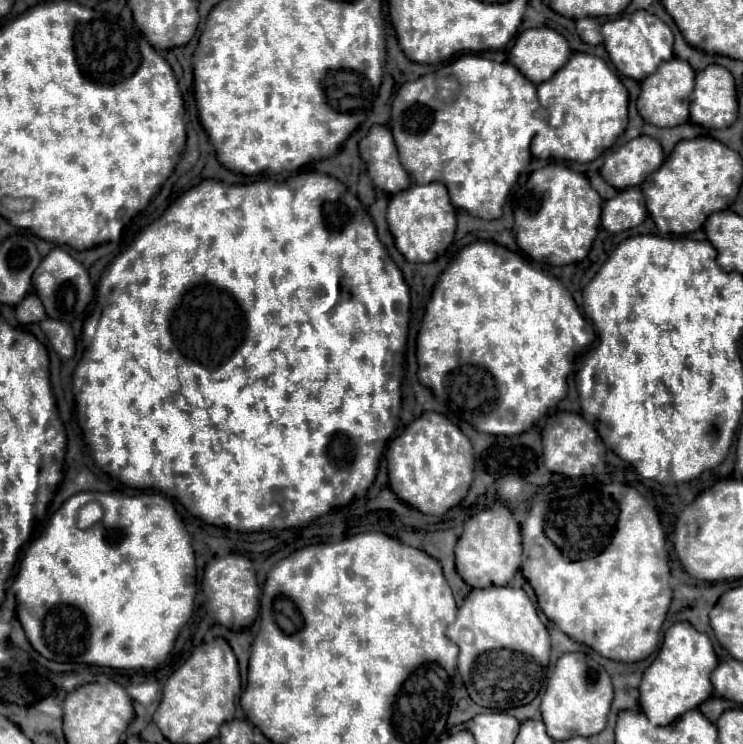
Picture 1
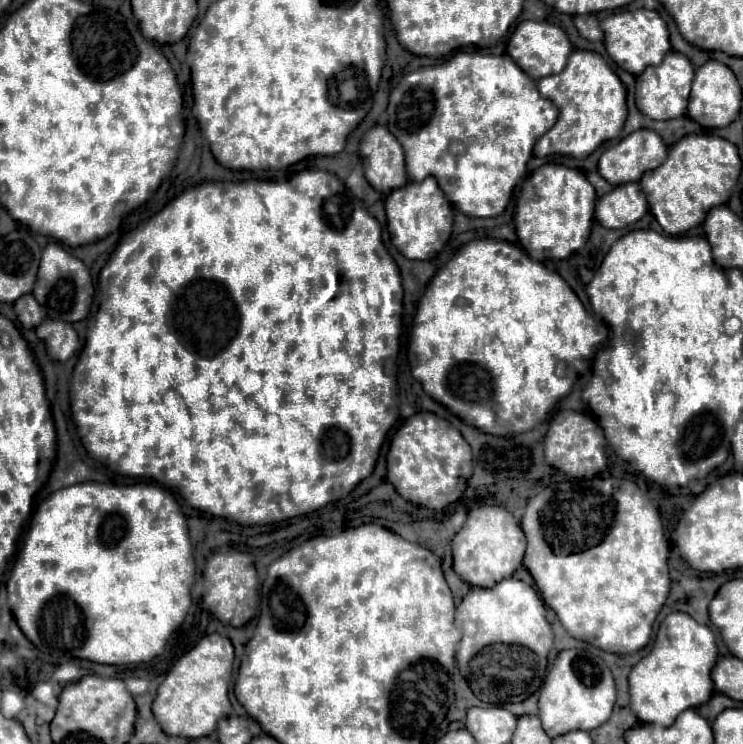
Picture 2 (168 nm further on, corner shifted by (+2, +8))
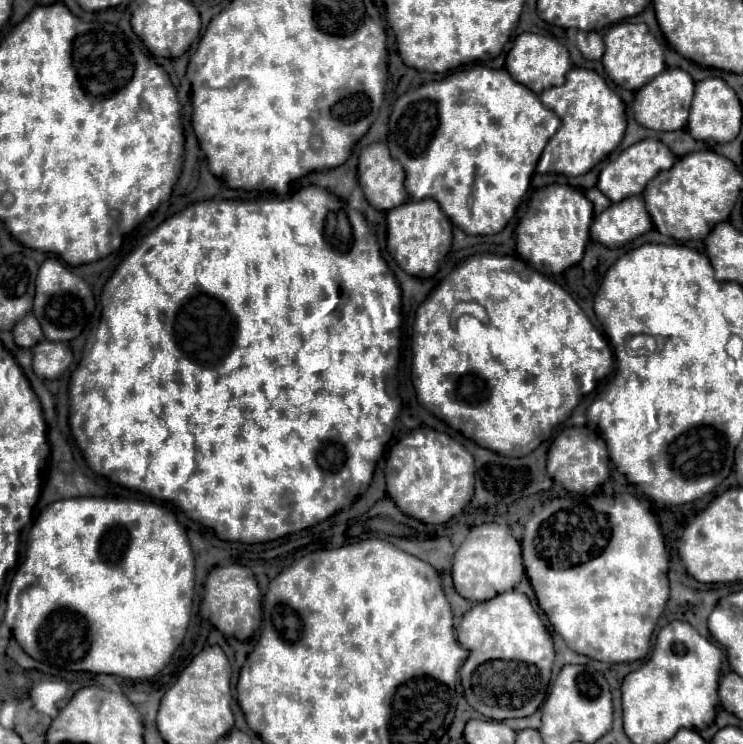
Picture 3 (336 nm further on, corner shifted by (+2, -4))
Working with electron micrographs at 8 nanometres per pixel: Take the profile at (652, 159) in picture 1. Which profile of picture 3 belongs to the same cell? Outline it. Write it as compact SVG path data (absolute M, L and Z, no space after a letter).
M641 140L633 146L629 146L627 150L623 150L615 160L611 160L599 174L599 182L597 188L611 200L611 202L619 202L625 200L627 196L635 196L641 194L643 188L647 186L647 182L651 178L655 178L661 170L671 168L671 164L675 164L675 154L661 142L661 140Z

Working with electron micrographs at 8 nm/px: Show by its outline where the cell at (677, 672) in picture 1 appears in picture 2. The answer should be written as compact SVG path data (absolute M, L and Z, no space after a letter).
M669 614L657 632L653 650L633 666L629 674L631 710L641 722L671 726L679 712L697 708L713 694L711 668L717 662L715 636L707 626L697 624L689 614Z

